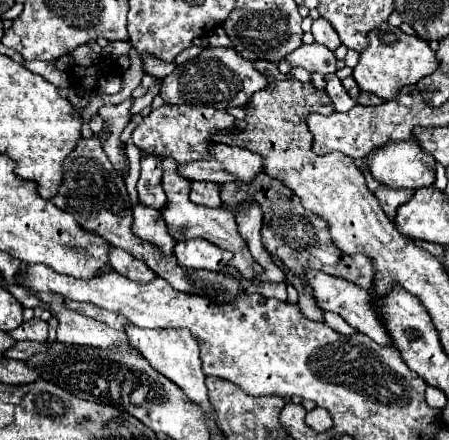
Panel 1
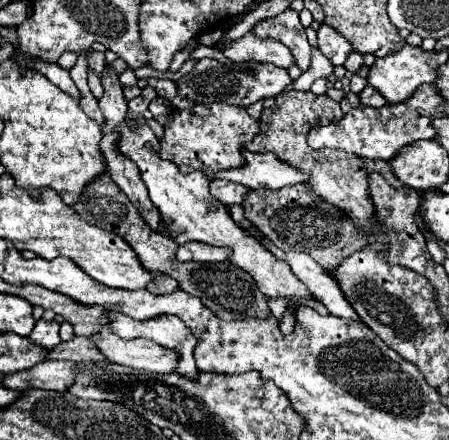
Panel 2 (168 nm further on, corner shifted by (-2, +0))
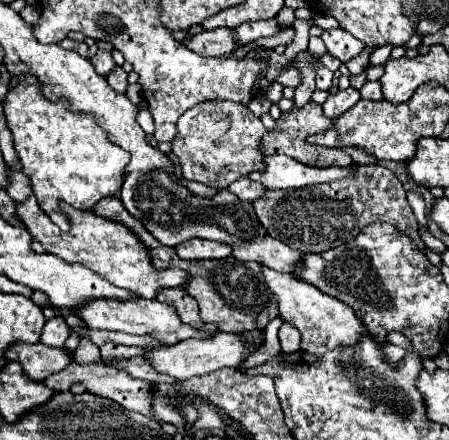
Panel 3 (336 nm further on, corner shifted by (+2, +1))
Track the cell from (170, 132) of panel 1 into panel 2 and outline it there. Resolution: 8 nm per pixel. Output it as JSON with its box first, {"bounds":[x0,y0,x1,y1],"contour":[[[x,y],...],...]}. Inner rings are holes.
{"bounds":[158,103,260,177],"contour":[[[212,103],[212,105],[194,105],[192,109],[182,109],[172,113],[172,121],[164,127],[164,139],[160,141],[158,155],[162,159],[174,161],[180,167],[186,167],[186,173],[202,171],[210,177],[216,171],[236,169],[244,165],[242,149],[248,141],[254,139],[254,131],[260,131],[260,121],[250,117],[244,107]]]}

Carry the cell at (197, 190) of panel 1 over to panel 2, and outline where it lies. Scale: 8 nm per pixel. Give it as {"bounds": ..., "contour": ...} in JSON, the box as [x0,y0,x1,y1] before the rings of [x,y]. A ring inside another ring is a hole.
{"bounds":[210,179,250,205],"contour":[[[212,179],[210,181],[210,191],[212,195],[224,203],[224,205],[234,205],[234,203],[242,203],[244,197],[250,193],[248,187],[240,185],[240,183],[232,183],[232,181],[224,181],[224,179]]]}

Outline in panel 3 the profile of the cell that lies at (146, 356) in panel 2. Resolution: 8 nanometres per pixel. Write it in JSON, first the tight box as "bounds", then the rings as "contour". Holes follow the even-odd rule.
{"bounds":[142,332,244,380],"contour":[[[218,332],[212,338],[200,340],[200,338],[190,338],[190,340],[182,340],[178,344],[172,346],[158,346],[158,348],[144,348],[142,358],[160,374],[168,374],[174,380],[188,380],[192,376],[200,376],[200,374],[208,374],[216,368],[224,368],[224,366],[232,366],[236,368],[240,364],[240,356],[244,354],[244,342],[240,340],[238,334],[226,334],[226,332]]]}

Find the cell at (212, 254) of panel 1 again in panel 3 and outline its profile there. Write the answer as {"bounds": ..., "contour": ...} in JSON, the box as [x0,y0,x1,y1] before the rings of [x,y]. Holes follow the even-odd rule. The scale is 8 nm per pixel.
{"bounds":[176,238,232,260],"contour":[[[192,238],[176,246],[176,252],[182,260],[206,260],[206,258],[228,258],[232,248],[228,244]]]}

